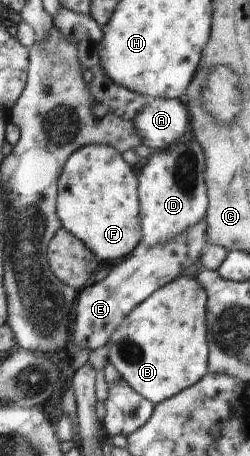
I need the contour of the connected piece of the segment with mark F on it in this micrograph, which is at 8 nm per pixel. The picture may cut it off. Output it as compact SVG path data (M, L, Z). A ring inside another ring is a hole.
M88 144L88 147L83 146L80 151L76 151L76 155L72 155L72 159L68 159L68 167L64 167L64 175L60 175L60 218L64 219L64 228L70 232L77 239L83 241L88 248L92 249L92 252L103 261L114 261L115 259L127 258L128 256L136 253L140 250L140 241L143 239L142 221L140 215L142 209L138 205L139 195L139 179L136 179L134 171L130 169L130 165L122 159L122 155L116 151L115 148L108 146L107 144Z

